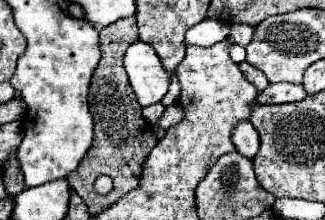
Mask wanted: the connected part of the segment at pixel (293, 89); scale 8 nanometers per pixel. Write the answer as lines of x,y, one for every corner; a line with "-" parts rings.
279,83
279,85
269,85
265,91
261,91
257,97
257,103
259,105
281,105
281,103
291,103
291,101
301,101
305,97
307,93
303,85

